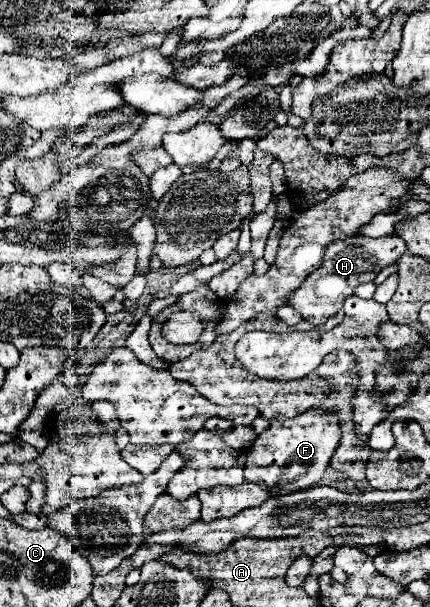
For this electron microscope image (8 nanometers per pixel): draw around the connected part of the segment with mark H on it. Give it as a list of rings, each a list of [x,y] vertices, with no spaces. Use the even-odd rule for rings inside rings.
[[[358,236],[358,240],[336,240],[334,244],[328,244],[322,266],[314,270],[296,292],[290,294],[288,306],[302,312],[304,320],[320,326],[342,308],[344,300],[354,294],[356,286],[372,282],[384,266],[394,264],[404,252],[406,244],[400,236],[382,236],[382,238]]]

